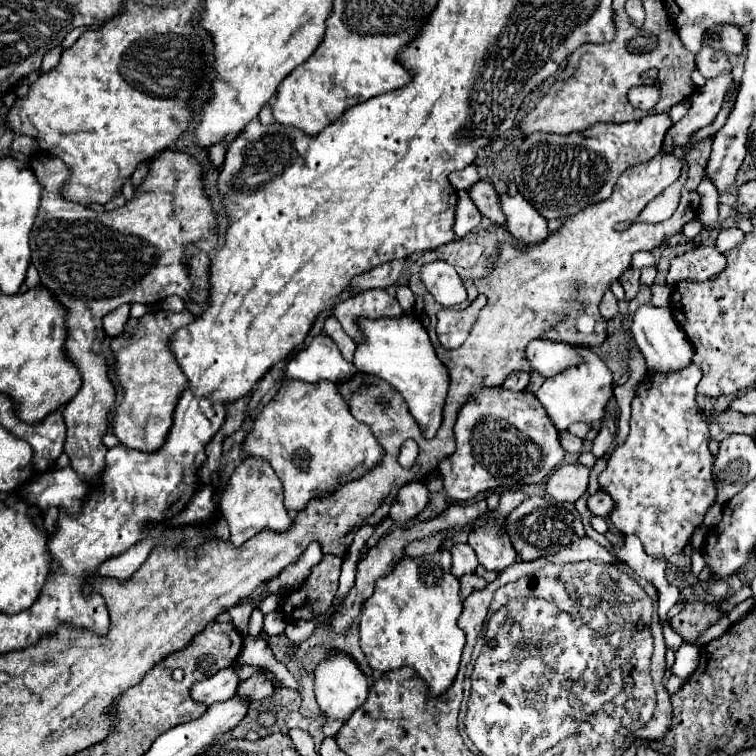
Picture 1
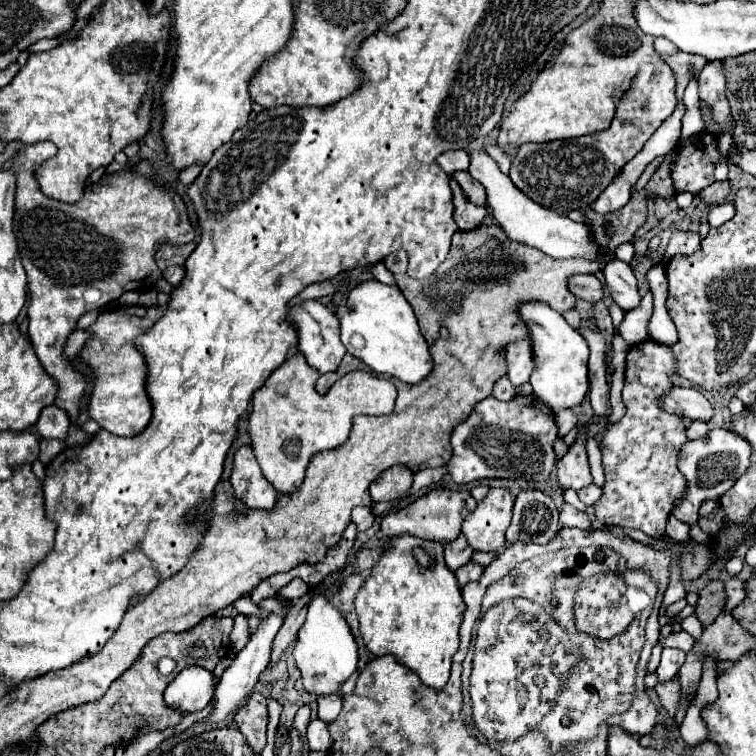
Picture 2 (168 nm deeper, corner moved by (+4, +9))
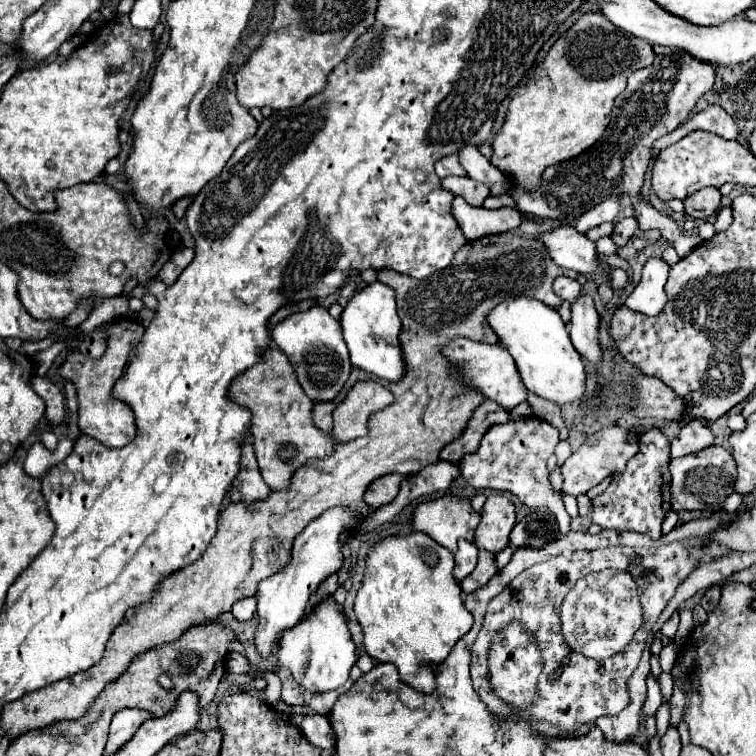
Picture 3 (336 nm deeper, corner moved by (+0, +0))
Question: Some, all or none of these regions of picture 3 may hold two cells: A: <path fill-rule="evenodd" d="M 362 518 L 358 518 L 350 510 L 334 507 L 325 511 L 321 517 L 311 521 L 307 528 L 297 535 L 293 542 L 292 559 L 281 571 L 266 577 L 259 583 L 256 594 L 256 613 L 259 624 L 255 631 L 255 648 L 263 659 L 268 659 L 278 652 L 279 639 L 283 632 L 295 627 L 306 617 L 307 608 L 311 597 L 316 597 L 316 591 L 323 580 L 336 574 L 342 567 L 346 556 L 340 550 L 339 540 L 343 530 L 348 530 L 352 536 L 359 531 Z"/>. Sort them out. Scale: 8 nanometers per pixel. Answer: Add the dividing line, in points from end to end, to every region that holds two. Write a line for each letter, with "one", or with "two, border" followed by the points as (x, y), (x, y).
A: one

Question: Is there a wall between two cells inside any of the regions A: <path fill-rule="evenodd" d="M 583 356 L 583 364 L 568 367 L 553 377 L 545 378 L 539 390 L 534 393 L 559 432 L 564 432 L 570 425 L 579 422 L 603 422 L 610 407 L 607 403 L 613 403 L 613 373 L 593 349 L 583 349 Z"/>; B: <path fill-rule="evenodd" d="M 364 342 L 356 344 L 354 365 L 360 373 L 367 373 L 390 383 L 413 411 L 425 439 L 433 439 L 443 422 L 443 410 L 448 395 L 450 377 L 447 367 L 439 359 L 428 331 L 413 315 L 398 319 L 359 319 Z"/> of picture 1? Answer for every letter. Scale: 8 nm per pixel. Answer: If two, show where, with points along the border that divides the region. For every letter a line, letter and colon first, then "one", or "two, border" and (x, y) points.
A: one
B: one

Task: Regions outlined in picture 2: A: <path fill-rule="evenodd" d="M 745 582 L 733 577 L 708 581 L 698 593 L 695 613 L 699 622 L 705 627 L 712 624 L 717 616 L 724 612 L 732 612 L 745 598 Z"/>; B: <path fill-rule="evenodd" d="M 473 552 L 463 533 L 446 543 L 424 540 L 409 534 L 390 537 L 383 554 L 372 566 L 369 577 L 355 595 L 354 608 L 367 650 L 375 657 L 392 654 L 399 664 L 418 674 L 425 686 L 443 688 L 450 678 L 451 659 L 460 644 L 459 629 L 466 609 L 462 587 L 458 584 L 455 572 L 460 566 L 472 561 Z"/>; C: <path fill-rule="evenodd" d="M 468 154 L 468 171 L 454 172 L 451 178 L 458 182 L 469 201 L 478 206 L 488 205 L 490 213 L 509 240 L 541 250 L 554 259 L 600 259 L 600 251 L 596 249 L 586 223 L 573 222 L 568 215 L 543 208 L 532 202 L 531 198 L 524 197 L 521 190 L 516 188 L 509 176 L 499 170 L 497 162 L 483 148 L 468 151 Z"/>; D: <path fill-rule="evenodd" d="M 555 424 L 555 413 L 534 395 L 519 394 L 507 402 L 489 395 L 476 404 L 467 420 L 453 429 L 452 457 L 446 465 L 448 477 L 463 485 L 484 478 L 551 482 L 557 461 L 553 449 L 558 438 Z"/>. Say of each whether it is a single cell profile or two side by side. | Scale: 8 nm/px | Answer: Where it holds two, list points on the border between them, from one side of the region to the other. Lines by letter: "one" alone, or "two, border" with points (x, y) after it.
A: two, border (723, 578), (725, 595), (723, 610)
B: two, border (444, 543), (444, 562), (454, 573)
C: two, border (468, 170), (485, 190), (487, 204)
D: one

